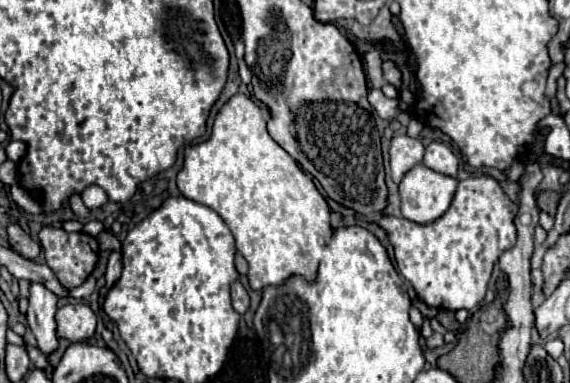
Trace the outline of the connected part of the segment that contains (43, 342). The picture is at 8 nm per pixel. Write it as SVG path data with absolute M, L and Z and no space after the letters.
M30 285L30 305L28 305L28 327L38 341L38 349L44 355L52 355L58 349L56 333L56 307L58 297L50 293L44 285Z

